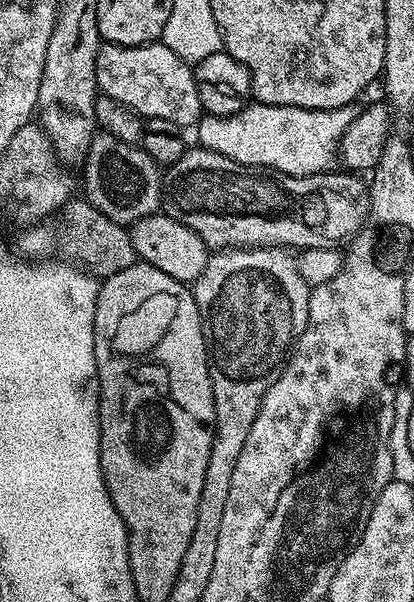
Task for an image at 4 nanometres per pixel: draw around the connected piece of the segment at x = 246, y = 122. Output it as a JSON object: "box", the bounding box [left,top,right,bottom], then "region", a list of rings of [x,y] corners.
{"box":[198,103,356,177],"region":[[[248,103],[244,109],[228,117],[200,117],[198,144],[242,165],[274,171],[285,177],[308,177],[324,172],[330,166],[327,164],[331,157],[333,161],[341,135],[355,114],[356,110],[351,105],[343,105],[339,109],[302,109]]]}

